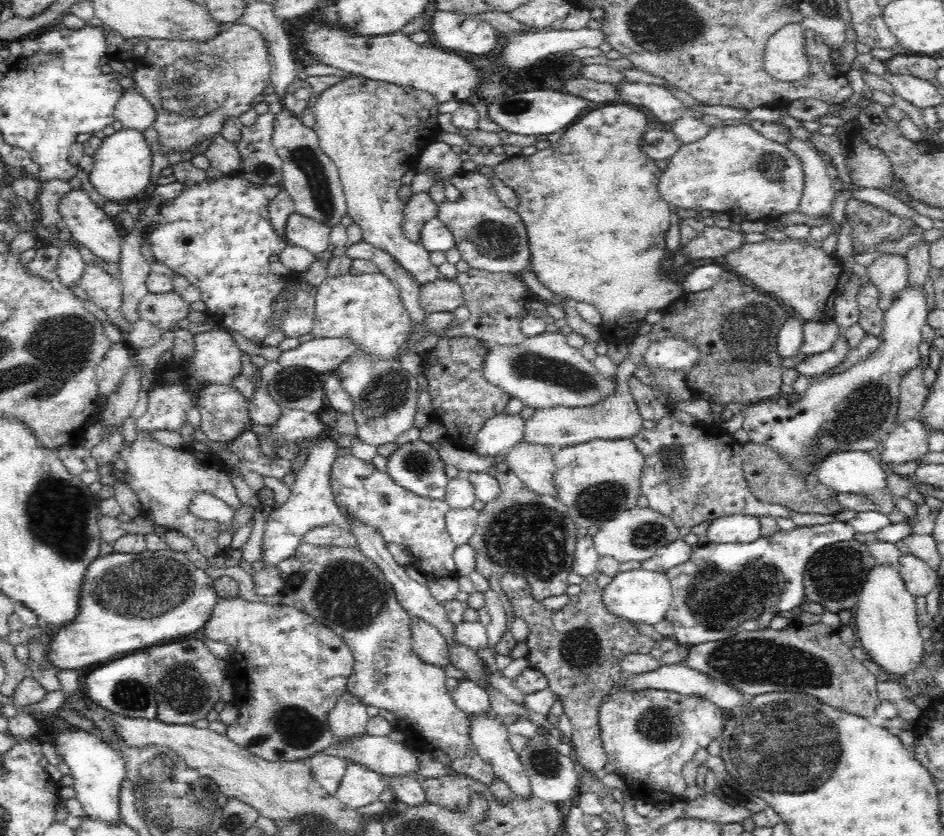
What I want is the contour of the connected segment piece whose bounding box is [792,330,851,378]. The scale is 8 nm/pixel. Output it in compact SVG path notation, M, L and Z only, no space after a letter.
M843 330L839 332L835 341L830 350L803 357L801 362L799 361L792 368L796 369L798 374L804 374L809 378L826 373L830 368L834 369L834 366L838 366L851 351Z

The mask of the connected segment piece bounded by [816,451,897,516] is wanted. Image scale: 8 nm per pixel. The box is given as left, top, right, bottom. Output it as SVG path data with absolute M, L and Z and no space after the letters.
M834 452L827 456L816 468L816 477L833 491L864 496L877 511L888 516L894 508L897 508L897 501L890 493L890 485L887 484L886 472L882 469L879 461L876 461L867 452Z

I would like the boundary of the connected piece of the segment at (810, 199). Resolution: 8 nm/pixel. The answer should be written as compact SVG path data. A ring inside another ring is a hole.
M792 138L786 146L803 160L806 169L804 192L797 212L808 218L830 217L835 194L824 161L803 139Z

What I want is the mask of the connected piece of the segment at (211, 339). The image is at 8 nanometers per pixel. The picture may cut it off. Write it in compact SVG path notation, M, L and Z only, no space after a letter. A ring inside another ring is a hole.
M227 329L204 331L193 335L194 354L184 365L170 362L160 366L160 376L155 376L156 386L147 394L148 410L142 418L136 420L136 432L154 430L172 430L178 432L186 424L186 414L192 408L198 408L200 390L208 384L233 384L240 375L240 359L243 352L236 345Z

